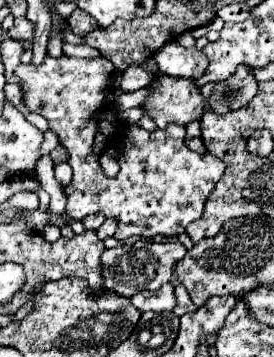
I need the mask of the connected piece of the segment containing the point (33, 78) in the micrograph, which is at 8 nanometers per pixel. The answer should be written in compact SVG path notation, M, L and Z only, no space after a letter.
M46 56L42 64L20 64L16 76L22 80L26 106L44 116L50 130L58 134L60 144L68 150L68 164L74 170L72 182L64 188L68 196L66 214L82 220L88 214L104 214L118 220L116 238L130 236L178 236L186 226L198 220L204 212L208 194L222 178L226 164L212 154L196 154L184 144L184 126L170 124L164 130L148 132L138 124L126 124L116 140L116 160L120 172L108 178L100 166L100 156L94 148L94 138L100 124L100 114L106 108L110 94L110 76L114 64L106 58L82 60Z

